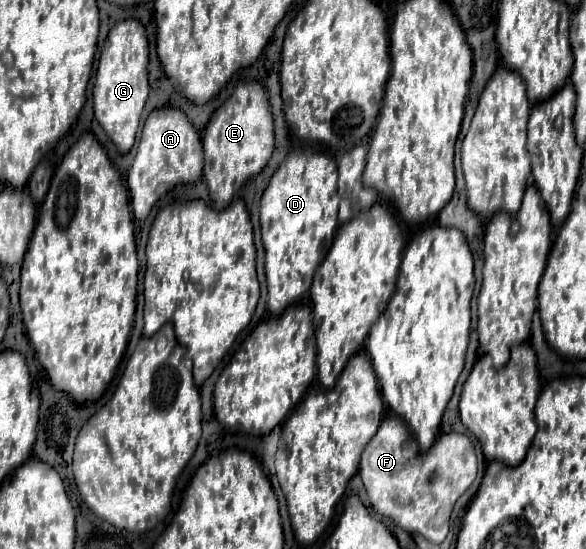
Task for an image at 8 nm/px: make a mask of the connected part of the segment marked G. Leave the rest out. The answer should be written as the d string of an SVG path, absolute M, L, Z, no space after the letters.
M136 20L118 22L110 30L108 42L102 50L92 94L94 94L94 114L120 154L128 154L136 140L140 116L148 98L146 66L148 66L148 40L144 26Z

